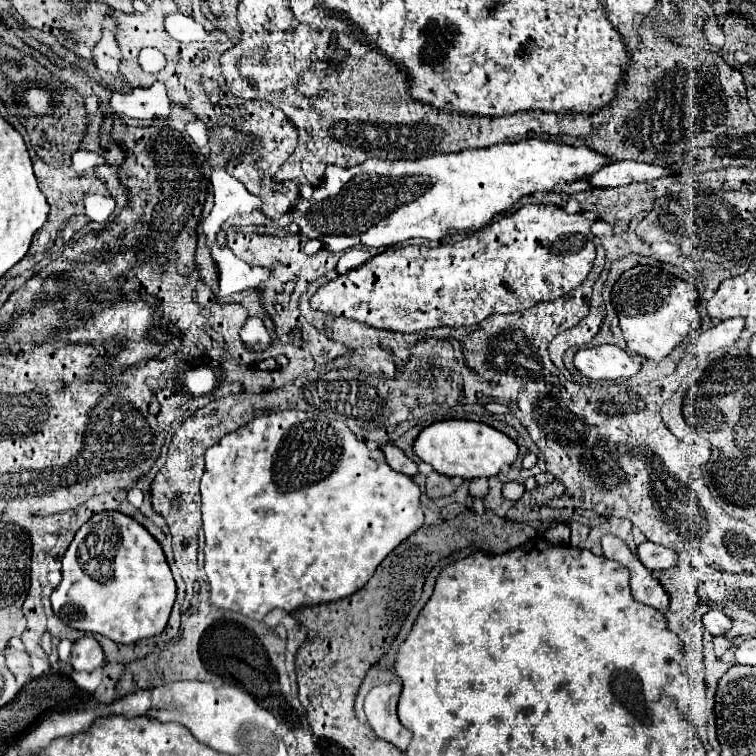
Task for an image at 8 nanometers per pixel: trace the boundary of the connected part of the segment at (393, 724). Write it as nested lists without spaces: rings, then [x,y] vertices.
[[[401,680],[375,686],[365,698],[365,714],[375,734],[399,750],[405,750],[411,742],[411,732],[397,718],[397,700],[401,696]]]

